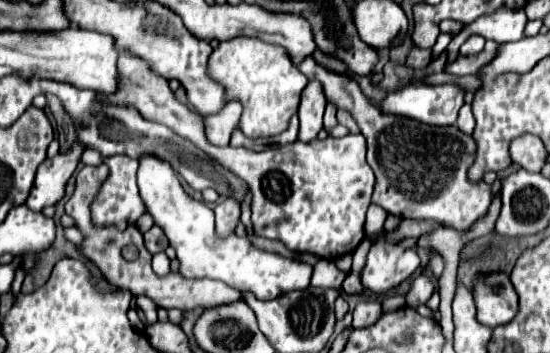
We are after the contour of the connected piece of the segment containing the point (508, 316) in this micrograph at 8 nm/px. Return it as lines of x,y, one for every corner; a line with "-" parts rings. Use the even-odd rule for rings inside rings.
483,273
475,279
473,301
481,325
495,327
511,321
517,313
517,293
507,273

